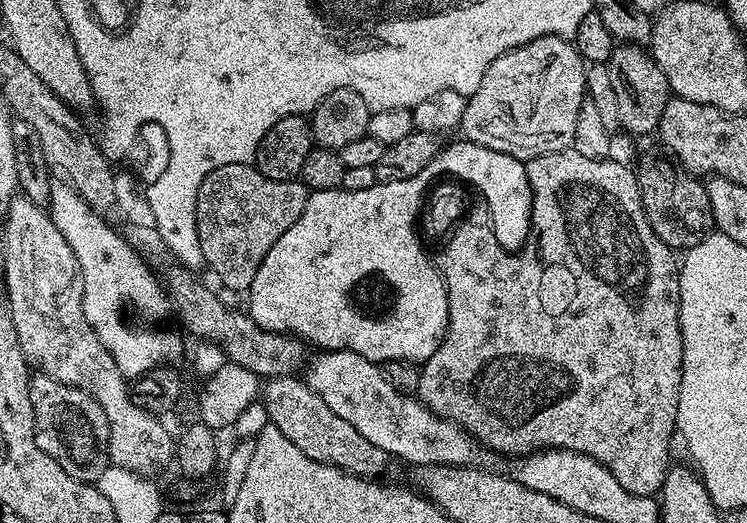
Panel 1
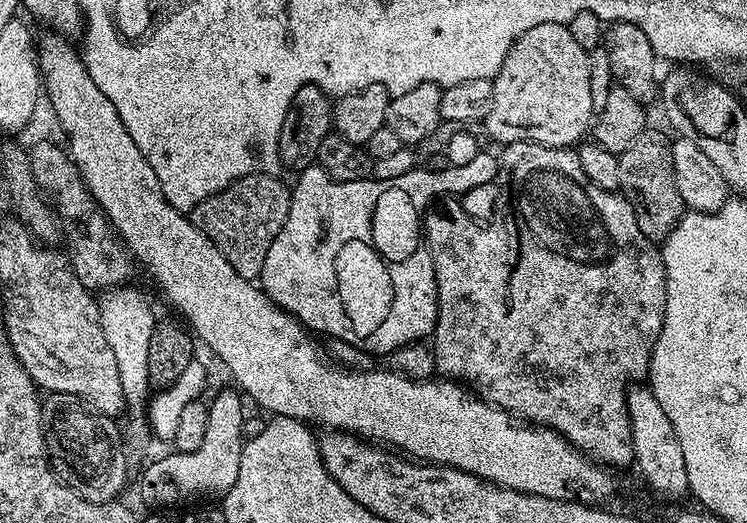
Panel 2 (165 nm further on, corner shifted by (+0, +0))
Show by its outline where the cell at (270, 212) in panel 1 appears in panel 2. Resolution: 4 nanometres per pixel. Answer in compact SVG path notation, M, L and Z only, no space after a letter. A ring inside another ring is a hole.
M265 172L238 178L218 194L198 202L198 206L190 213L192 223L198 226L198 230L202 230L202 234L206 234L206 238L210 238L210 242L214 242L214 246L218 246L226 262L230 262L230 266L234 266L234 270L238 270L238 274L242 274L242 278L247 280L255 281L259 277L262 262L266 262L266 254L270 251L270 242L278 238L278 230L282 230L290 214L292 194L289 185L287 183L284 185L280 179L279 175L268 176Z

